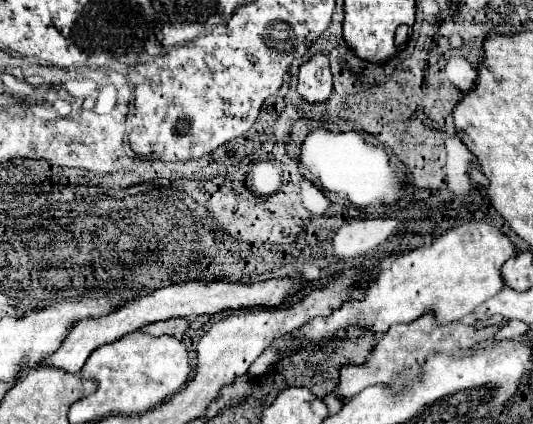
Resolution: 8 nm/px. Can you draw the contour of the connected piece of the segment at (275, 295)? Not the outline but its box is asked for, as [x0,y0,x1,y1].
[41,279,303,371]

